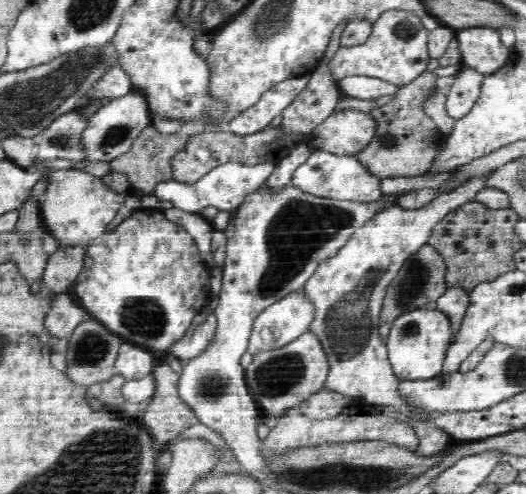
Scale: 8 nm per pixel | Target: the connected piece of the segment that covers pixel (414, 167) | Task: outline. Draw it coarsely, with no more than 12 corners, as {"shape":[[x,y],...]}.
{"shape":[[423,72],[370,111],[358,160],[373,175],[423,177],[444,133],[424,110]]}

